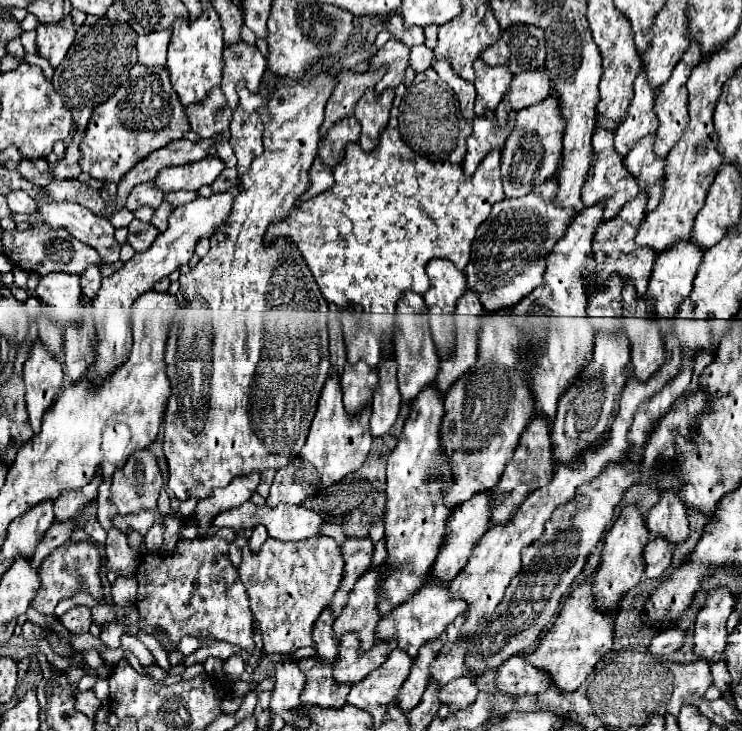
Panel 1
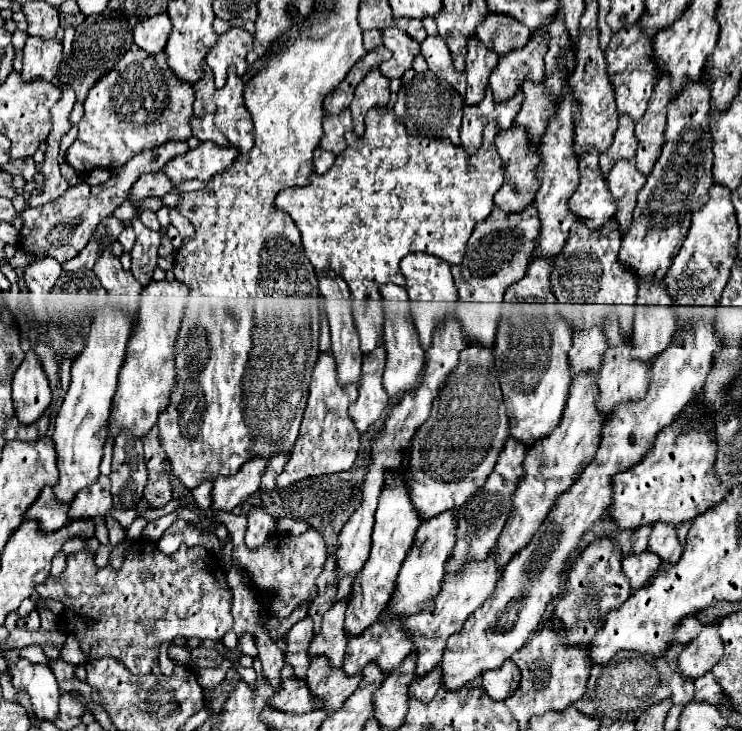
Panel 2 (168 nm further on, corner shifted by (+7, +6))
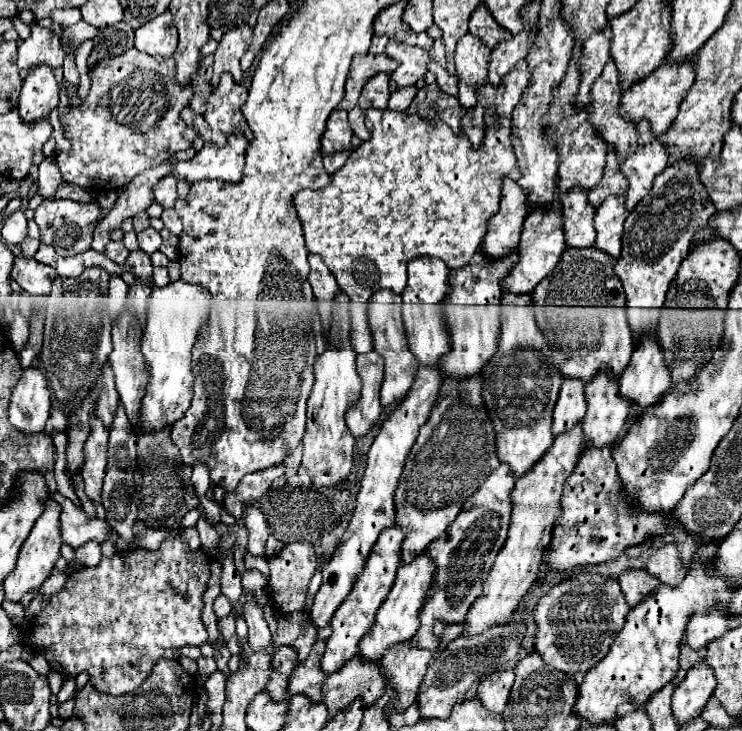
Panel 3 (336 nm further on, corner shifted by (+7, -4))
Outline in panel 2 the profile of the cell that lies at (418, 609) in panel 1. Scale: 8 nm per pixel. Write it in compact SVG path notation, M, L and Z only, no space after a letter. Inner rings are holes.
M389 616L389 620L371 624L361 636L349 638L343 672L347 676L355 676L363 666L375 662L385 670L385 674L389 674L403 662L407 654L411 654L411 650L413 640L403 634L401 620Z

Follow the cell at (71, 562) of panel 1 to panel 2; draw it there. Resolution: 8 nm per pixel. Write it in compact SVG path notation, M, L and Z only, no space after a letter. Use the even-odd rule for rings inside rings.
M137 540L129 546L127 554L125 554L125 560L123 560L123 566L119 570L113 570L109 564L105 568L99 568L93 560L93 556L87 552L87 550L81 550L81 552L75 552L75 554L69 554L67 556L67 566L63 570L63 574L59 578L47 578L47 582L43 582L37 592L41 594L41 600L55 600L55 602L61 602L65 606L65 614L71 616L67 618L67 624L65 624L65 634L73 634L75 640L79 642L81 650L85 652L85 656L89 660L99 660L99 658L115 658L117 662L123 662L127 666L127 670L131 670L131 674L135 676L145 676L151 672L153 664L157 662L157 656L159 656L159 646L165 642L165 640L175 640L175 638L201 638L201 640L221 640L225 636L227 630L231 630L233 626L233 616L231 616L231 590L229 590L229 584L227 584L227 578L225 578L225 572L217 566L217 562L209 556L207 550L201 546L193 546L192 548L186 545L181 545L181 548L173 554L163 554L157 546L153 546L153 542L145 542L145 540Z

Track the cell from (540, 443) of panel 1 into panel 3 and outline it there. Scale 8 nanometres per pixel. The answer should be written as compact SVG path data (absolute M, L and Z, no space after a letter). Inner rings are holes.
M501 464L467 500L463 506L463 512L455 518L455 522L427 548L431 558L437 564L437 574L435 574L435 584L431 592L427 594L427 604L423 606L423 616L421 616L421 628L417 636L413 638L415 646L433 650L439 646L437 636L433 636L433 620L443 620L443 622L455 622L463 620L469 606L475 602L475 598L481 594L481 584L487 580L487 574L493 566L493 560L503 546L507 538L507 528L509 528L509 516L511 516L511 488L515 484L515 476L507 464Z

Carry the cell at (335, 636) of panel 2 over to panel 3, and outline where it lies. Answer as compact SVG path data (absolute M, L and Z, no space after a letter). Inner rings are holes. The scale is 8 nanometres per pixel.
M317 640L315 648L311 650L311 654L307 656L307 660L299 662L293 676L291 676L291 684L289 684L289 696L301 692L305 696L309 696L313 702L321 702L323 692L323 680L327 678L327 672L323 672L321 668L321 658L325 652L325 640Z

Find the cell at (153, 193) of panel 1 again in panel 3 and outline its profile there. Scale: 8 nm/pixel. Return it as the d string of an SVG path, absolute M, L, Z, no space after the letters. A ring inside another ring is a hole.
M163 176L155 188L153 188L153 194L155 194L155 202L161 204L163 208L173 208L175 200L177 200L177 180L173 176Z

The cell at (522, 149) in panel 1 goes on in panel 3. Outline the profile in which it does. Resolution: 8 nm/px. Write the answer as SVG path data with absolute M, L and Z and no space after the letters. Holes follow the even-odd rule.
M505 178L499 212L489 220L489 230L481 244L483 254L489 258L501 258L519 244L523 222L529 214L527 202L527 190L519 188L515 180Z

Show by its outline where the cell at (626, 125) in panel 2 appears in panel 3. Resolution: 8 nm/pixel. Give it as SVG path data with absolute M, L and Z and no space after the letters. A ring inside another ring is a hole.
M611 146L609 152L607 152L607 164L605 164L605 174L601 178L601 182L591 188L591 192L587 192L587 198L599 206L607 196L611 194L619 194L619 192L625 192L627 190L627 176L621 172L621 164L619 164L619 158L615 154L615 148Z

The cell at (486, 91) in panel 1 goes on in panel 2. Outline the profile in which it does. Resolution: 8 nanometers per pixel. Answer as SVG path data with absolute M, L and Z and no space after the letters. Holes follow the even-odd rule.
M475 36L469 38L467 68L465 68L465 74L467 74L465 104L479 104L483 100L489 74L495 68L497 60L499 60L499 56L495 52L487 50L487 46L483 46L483 42L479 42Z

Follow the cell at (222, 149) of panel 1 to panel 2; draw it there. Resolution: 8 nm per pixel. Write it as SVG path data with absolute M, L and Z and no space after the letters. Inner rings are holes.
M203 114L203 116L193 116L191 118L191 128L193 128L193 136L203 140L211 140L219 146L229 146L227 138L217 130L215 122L213 122L213 114Z

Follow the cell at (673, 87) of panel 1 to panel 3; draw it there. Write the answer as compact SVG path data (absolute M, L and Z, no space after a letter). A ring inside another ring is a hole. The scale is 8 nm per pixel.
M645 118L639 120L637 132L639 132L639 148L623 162L623 174L629 180L625 200L627 210L631 210L643 196L649 194L655 176L667 168L669 160L665 144L661 144L659 136L653 134L651 124Z

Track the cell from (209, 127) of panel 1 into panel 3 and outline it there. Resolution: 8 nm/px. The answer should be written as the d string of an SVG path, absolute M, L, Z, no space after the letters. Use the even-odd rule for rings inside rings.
M205 56L201 58L201 74L195 76L195 84L191 84L195 96L193 96L193 102L191 102L191 110L195 114L203 114L205 112L205 104L211 96L211 68L213 68L213 56Z

